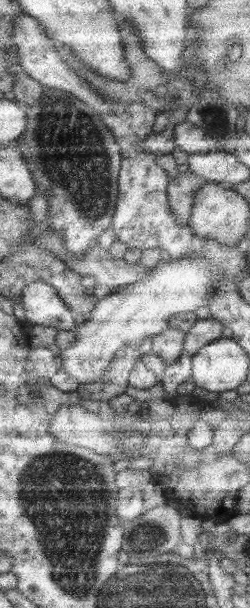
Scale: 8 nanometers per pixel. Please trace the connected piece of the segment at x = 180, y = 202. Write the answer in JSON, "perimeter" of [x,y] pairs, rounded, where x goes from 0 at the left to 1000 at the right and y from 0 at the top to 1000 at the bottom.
{"perimeter":[[[736,280],[720,289],[688,293],[680,299],[680,342],[688,352],[704,355],[704,362],[720,368],[752,368],[768,359],[768,339],[776,339],[776,322],[784,316],[816,306],[824,299],[808,299],[776,283]]]}

